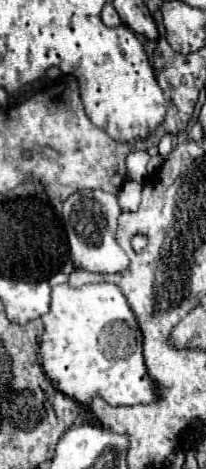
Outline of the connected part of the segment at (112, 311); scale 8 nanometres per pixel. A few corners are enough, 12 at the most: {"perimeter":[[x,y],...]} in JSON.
{"perimeter":[[118,287],[52,289],[38,357],[84,405],[158,399]]}

